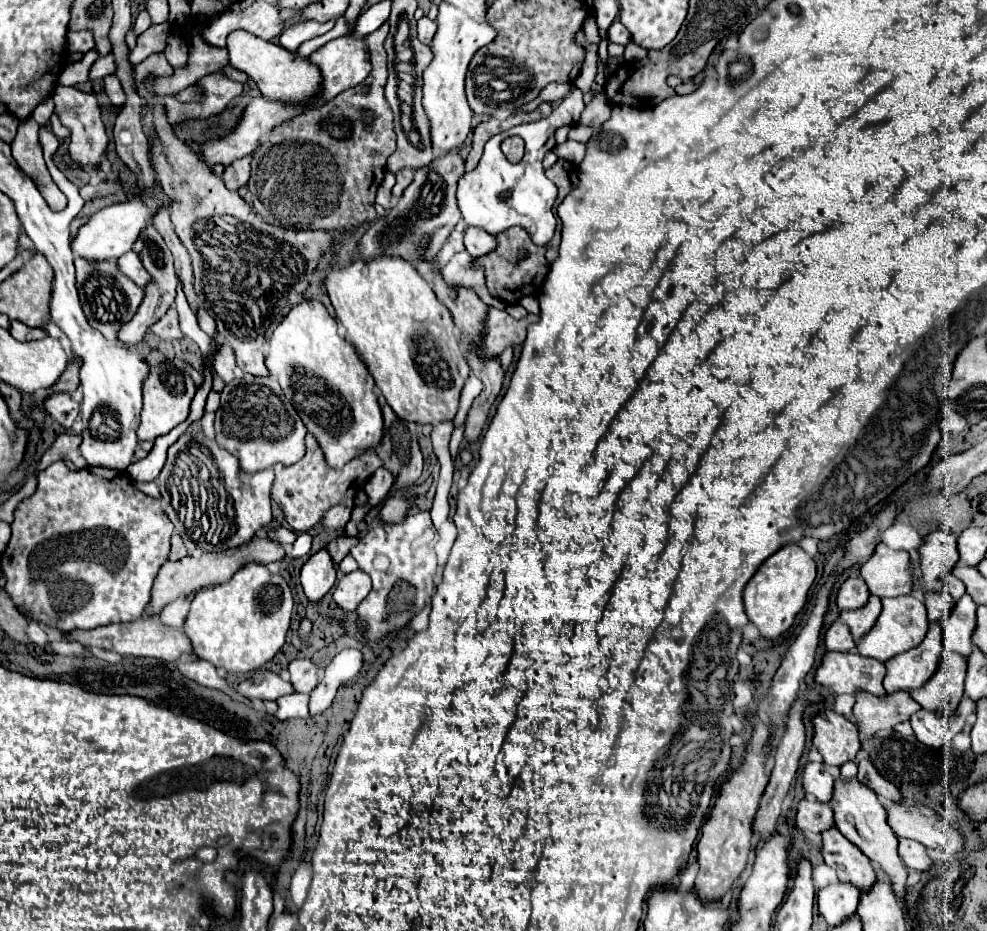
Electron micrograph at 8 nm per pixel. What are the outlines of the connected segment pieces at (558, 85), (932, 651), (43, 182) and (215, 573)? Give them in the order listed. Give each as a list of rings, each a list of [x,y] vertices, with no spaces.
[[[552,82],[552,84],[546,84],[533,101],[523,105],[520,109],[532,111],[542,104],[542,102],[562,100],[562,98],[568,94],[568,90],[572,90],[572,84],[570,84],[570,82]]]
[[[930,624],[926,638],[916,648],[910,648],[908,652],[902,652],[902,656],[886,660],[884,688],[888,692],[894,692],[922,686],[938,668],[940,652],[944,650],[942,637],[942,626]]]
[[[32,116],[22,120],[18,126],[18,134],[12,142],[12,154],[18,160],[20,168],[36,182],[36,186],[38,186],[42,198],[46,198],[48,206],[52,210],[62,210],[66,206],[66,196],[58,190],[58,186],[50,178],[50,172],[44,164],[38,132],[40,132],[40,126]]]
[[[256,536],[248,544],[242,544],[242,546],[232,548],[232,550],[224,550],[224,552],[218,552],[218,554],[202,554],[200,558],[186,556],[182,560],[168,562],[168,564],[164,564],[160,568],[160,572],[156,576],[156,582],[152,586],[152,598],[148,602],[146,614],[154,618],[156,614],[160,614],[164,610],[164,606],[168,606],[170,602],[174,602],[180,596],[190,596],[190,594],[196,594],[202,588],[224,584],[224,582],[228,582],[232,578],[232,574],[236,570],[240,570],[242,566],[246,566],[250,562],[270,564],[270,562],[276,562],[276,560],[282,560],[282,558],[284,558],[284,548],[278,542]]]

